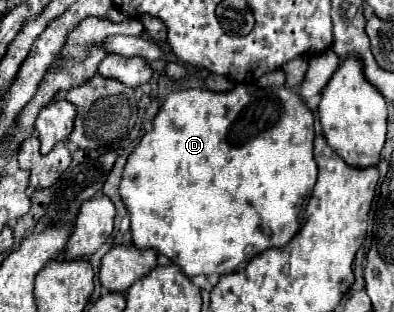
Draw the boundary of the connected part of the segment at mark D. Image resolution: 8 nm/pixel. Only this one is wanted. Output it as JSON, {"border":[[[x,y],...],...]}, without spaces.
{"border":[[[236,85],[232,91],[208,91],[208,89],[186,89],[170,93],[164,105],[160,107],[160,113],[154,117],[154,129],[146,133],[140,141],[140,145],[132,151],[132,155],[126,161],[124,177],[120,183],[120,195],[122,201],[128,207],[130,213],[130,229],[132,229],[132,243],[140,249],[156,249],[158,253],[164,253],[168,259],[176,261],[182,271],[188,277],[194,275],[226,275],[238,269],[238,265],[250,261],[254,255],[260,255],[266,249],[272,247],[284,247],[300,229],[300,211],[308,197],[312,195],[312,189],[316,185],[318,167],[314,161],[314,111],[306,105],[306,101],[288,85],[260,89],[256,85]]]}

